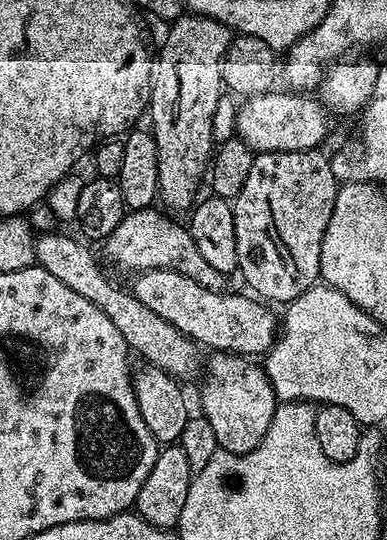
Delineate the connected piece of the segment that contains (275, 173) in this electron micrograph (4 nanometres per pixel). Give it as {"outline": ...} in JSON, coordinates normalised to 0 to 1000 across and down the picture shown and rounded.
{"outline":[[[798,274],[791,281],[672,281],[659,287],[638,335],[628,341],[612,365],[599,372],[605,402],[610,404],[610,470],[615,472],[615,504],[636,517],[649,543],[664,544],[680,557],[705,559],[711,565],[739,567],[752,556],[775,552],[788,539],[819,528],[827,519],[827,456],[837,448],[837,426],[848,426],[848,404],[858,404],[858,381],[868,381],[868,359],[879,339],[868,324],[858,322],[853,289],[832,283],[822,274]]]}

